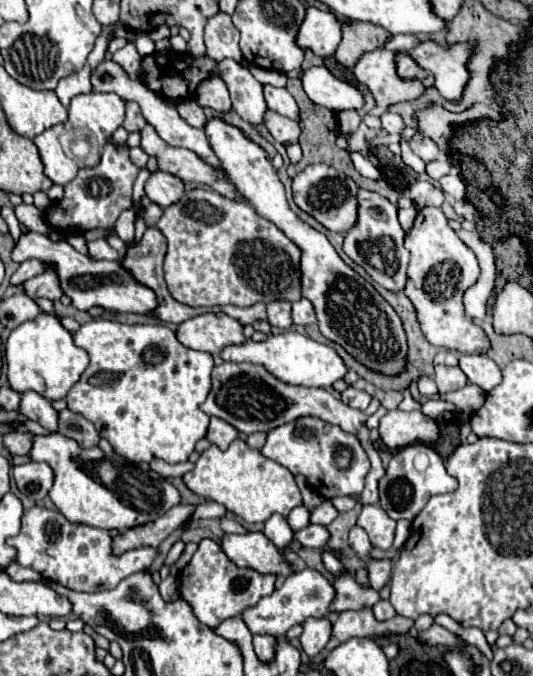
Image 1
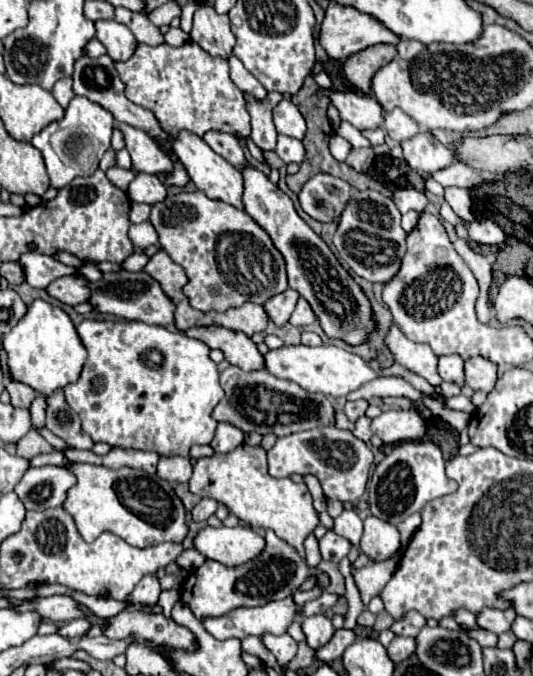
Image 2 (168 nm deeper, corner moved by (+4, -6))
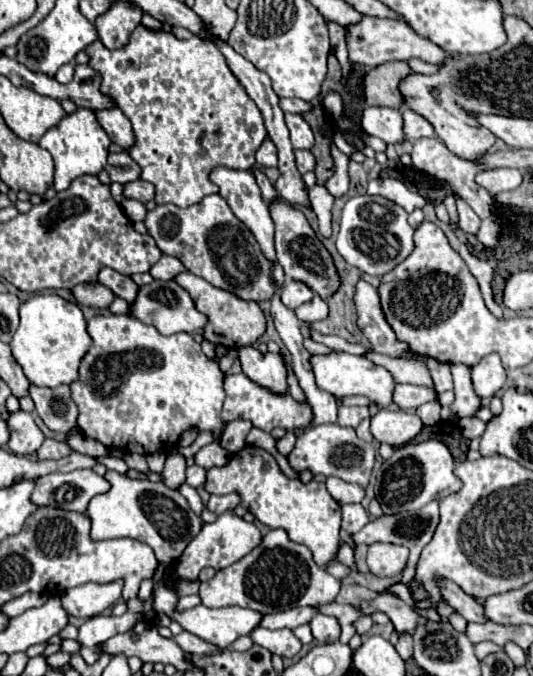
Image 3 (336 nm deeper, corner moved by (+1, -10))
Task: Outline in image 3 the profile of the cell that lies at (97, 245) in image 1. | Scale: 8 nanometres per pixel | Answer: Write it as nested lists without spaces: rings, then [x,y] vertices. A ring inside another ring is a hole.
[[[164,254],[148,272],[150,272],[150,276],[156,278],[156,280],[172,280],[172,278],[174,278],[178,272],[182,272],[182,270],[186,270],[186,268],[182,266],[180,260],[176,260],[176,258]]]

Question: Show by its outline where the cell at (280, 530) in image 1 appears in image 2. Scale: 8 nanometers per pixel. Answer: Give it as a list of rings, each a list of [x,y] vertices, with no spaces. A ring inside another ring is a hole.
[[[267,530],[265,540],[267,540],[265,550],[251,562],[245,562],[241,566],[225,566],[207,560],[201,568],[191,572],[181,584],[183,604],[187,604],[197,618],[205,618],[205,616],[223,616],[241,606],[265,606],[265,602],[285,598],[293,598],[297,606],[303,606],[305,602],[315,600],[325,592],[325,588],[331,582],[325,572],[307,566],[307,562],[297,554],[297,550],[289,546],[285,540],[277,538],[273,530]],[[309,576],[317,578],[315,586],[311,590],[301,590],[301,584]]]

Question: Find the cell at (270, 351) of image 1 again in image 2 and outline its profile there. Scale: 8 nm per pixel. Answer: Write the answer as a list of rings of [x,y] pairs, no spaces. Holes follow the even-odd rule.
[[[283,346],[281,350],[271,350],[265,354],[265,364],[271,374],[291,380],[309,392],[321,392],[325,396],[347,396],[349,392],[361,388],[365,382],[377,378],[377,374],[363,358],[337,346]]]

